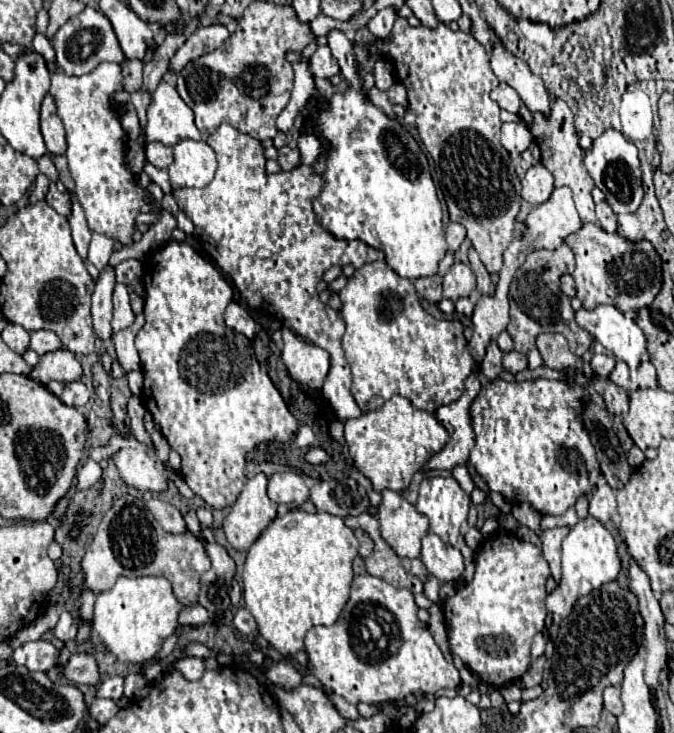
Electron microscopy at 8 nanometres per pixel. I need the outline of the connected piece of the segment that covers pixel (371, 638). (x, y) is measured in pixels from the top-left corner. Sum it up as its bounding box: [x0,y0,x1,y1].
[306,574,460,704]

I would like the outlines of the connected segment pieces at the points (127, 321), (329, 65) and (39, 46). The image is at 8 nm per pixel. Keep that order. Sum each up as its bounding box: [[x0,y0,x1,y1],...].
[[112,284,134,332],[310,45,340,79],[34,34,56,62]]

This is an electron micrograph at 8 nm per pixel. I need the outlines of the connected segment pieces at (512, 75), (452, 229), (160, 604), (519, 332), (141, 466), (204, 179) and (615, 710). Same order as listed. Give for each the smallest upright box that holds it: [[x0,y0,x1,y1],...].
[[490,40,548,114],[446,222,466,252],[94,576,182,664],[506,244,592,356],[90,434,168,492],[168,140,216,188],[604,686,622,714]]

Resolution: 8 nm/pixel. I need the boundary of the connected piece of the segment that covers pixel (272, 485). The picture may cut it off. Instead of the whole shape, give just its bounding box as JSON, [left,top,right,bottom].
[268,472,310,506]

